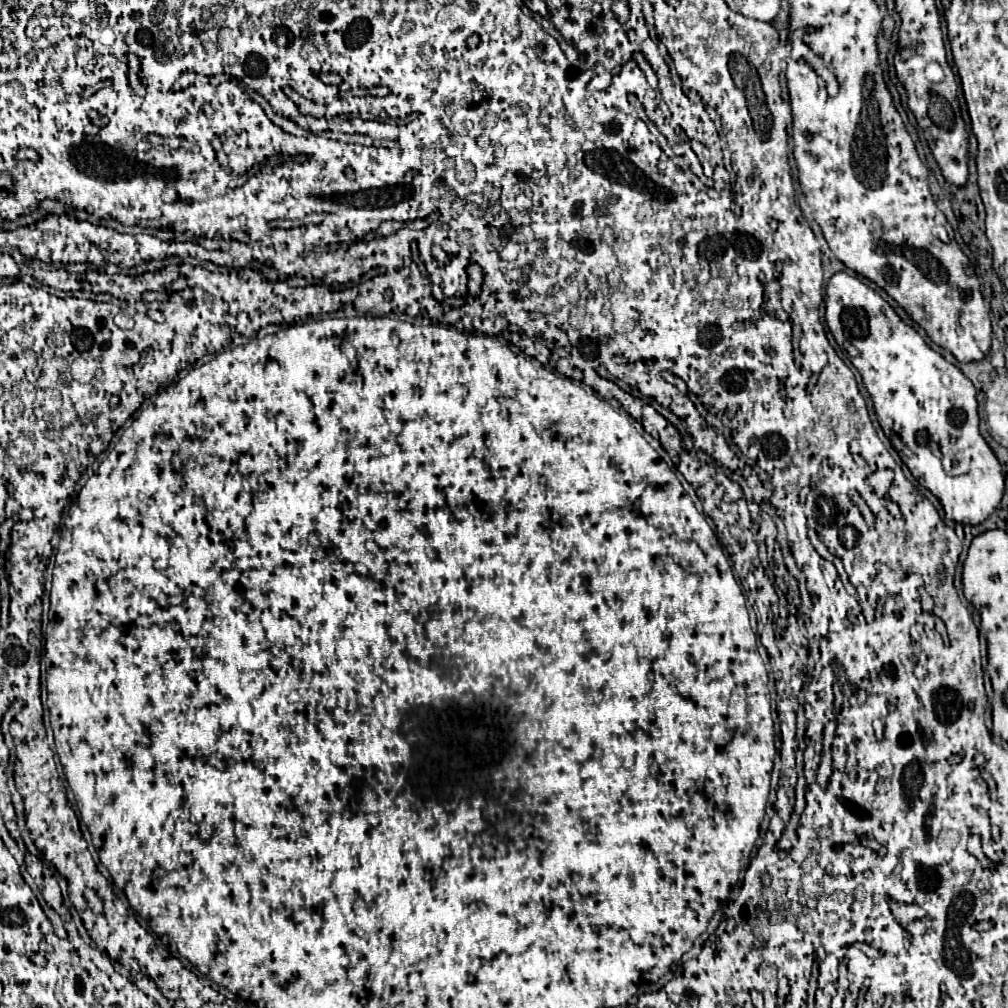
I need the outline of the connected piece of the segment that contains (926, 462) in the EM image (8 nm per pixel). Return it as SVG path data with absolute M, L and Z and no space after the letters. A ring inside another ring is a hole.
M846 272L834 274L828 282L826 324L834 338L842 340L842 348L848 348L850 362L862 374L864 386L872 396L878 422L912 476L940 500L948 520L972 526L984 522L1002 500L1004 474L994 452L978 432L980 420L974 384L960 372L960 368L934 352L912 326L904 324L880 294Z

